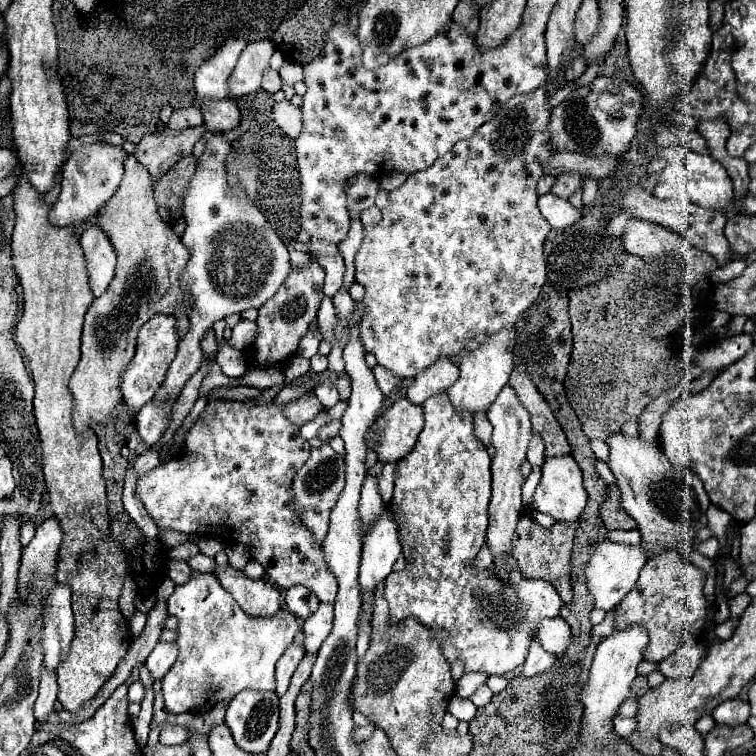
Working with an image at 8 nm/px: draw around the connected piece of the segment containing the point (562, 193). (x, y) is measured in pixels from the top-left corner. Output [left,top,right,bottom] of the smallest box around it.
[552,172,582,198]

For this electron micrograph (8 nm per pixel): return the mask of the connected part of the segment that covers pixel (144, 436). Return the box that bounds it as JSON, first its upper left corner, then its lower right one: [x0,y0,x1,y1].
[136,402,170,446]

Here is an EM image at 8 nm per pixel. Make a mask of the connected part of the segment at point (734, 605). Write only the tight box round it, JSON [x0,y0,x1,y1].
[728,592,750,618]

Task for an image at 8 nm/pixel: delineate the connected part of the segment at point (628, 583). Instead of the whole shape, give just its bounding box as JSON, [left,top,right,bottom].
[586,542,646,612]

